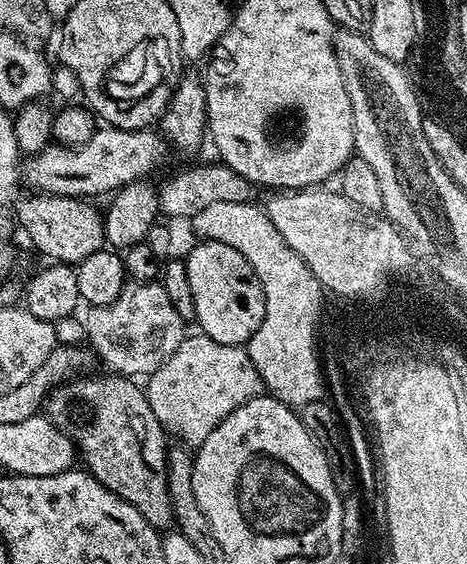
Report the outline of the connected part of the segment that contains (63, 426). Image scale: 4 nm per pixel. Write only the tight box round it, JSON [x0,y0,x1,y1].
[45,372,174,532]

